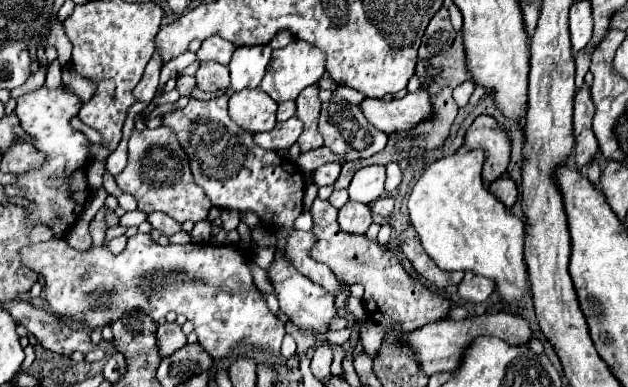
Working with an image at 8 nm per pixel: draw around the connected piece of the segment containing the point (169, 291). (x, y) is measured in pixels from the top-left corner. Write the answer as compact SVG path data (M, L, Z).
M136 232L118 256L104 246L80 252L66 240L54 238L24 246L20 256L30 270L46 278L46 300L56 316L68 316L96 328L98 324L112 324L132 308L146 310L156 322L168 312L176 312L194 324L198 344L214 360L228 356L236 344L262 348L272 360L280 356L280 344L286 336L284 322L268 310L254 282L246 280L246 254L240 248L212 244L160 246L150 234Z

